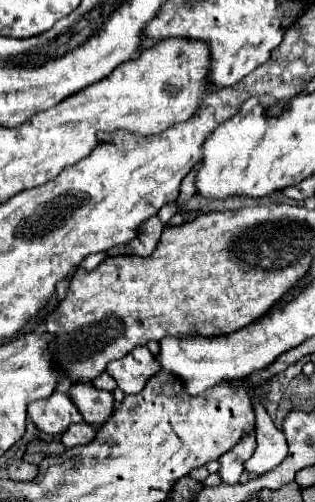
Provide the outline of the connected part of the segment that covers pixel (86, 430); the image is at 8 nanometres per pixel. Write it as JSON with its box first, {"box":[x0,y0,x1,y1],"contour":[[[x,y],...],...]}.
{"box":[61,422,95,450],"contour":[[[81,422],[81,424],[75,424],[75,426],[69,426],[67,432],[61,436],[61,442],[63,446],[69,450],[73,446],[81,446],[81,444],[87,444],[95,438],[95,430],[91,426],[87,426],[87,422]]]}

